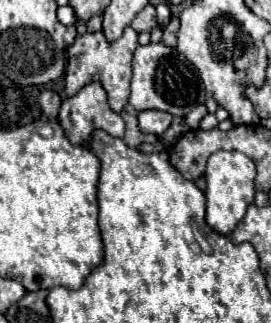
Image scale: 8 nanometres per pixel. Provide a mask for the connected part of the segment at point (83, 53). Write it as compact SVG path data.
M127 27L123 37L117 39L115 43L109 43L105 39L103 31L79 35L75 39L75 43L71 47L67 47L67 63L69 63L65 69L65 91L67 91L67 95L75 95L83 85L87 85L91 81L101 81L105 91L107 91L111 109L119 113L127 105L127 97L129 97L131 59L133 59L135 47L137 47L137 31L133 27Z

